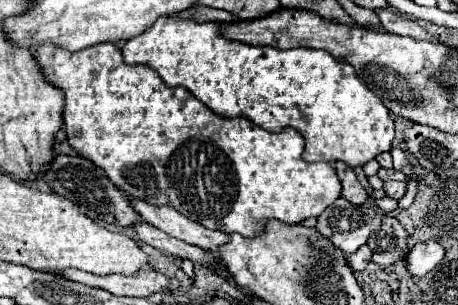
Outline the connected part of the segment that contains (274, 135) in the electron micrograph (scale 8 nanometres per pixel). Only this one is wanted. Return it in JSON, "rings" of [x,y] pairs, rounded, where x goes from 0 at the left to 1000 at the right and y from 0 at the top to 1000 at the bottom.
{"rings":[[[94,138],[81,164],[76,164],[76,190],[85,203],[85,216],[94,216],[94,236],[103,249],[103,262],[120,282],[129,282],[138,302],[142,302],[142,361],[138,361],[138,393],[142,393],[142,433],[146,433],[146,452],[151,452],[151,472],[159,479],[159,492],[199,525],[207,544],[225,551],[234,584],[264,623],[273,623],[282,643],[295,643],[295,649],[312,649],[330,669],[373,669],[382,675],[395,702],[404,702],[408,715],[417,721],[430,721],[439,728],[443,741],[461,748],[461,754],[487,754],[487,761],[522,761],[526,774],[557,774],[557,767],[570,767],[574,754],[574,734],[587,721],[587,715],[600,715],[609,728],[627,728],[627,734],[653,734],[662,728],[666,715],[675,708],[697,708],[714,675],[723,675],[723,662],[731,662],[740,643],[745,643],[745,597],[736,584],[736,564],[731,551],[718,538],[718,531],[688,531],[688,538],[675,538],[657,518],[657,498],[662,498],[662,459],[657,459],[657,439],[648,426],[635,426],[635,420],[622,420],[618,433],[587,433],[587,426],[574,426],[570,413],[552,407],[548,393],[531,387],[531,380],[517,380],[517,387],[491,387],[491,380],[478,380],[469,374],[465,361],[456,361],[439,328],[430,328],[413,295],[404,295],[400,282],[365,282],[360,269],[352,269],[347,243],[338,243],[338,230],[330,230],[330,216],[312,216],[312,210],[295,210],[295,216],[282,216],[269,203],[269,184],[260,170],[260,157],[251,144],[234,144],[234,138],[221,138],[221,144],[207,144],[199,157],[181,157],[172,170],[151,170],[146,157],[133,157],[133,151],[120,151],[116,138]]]}

